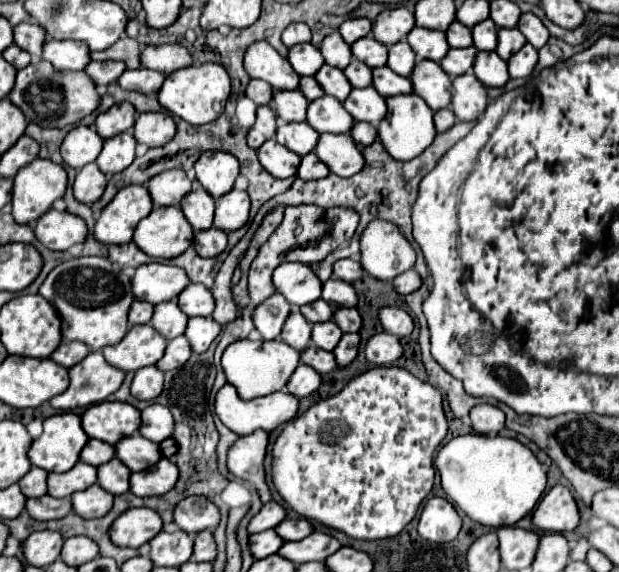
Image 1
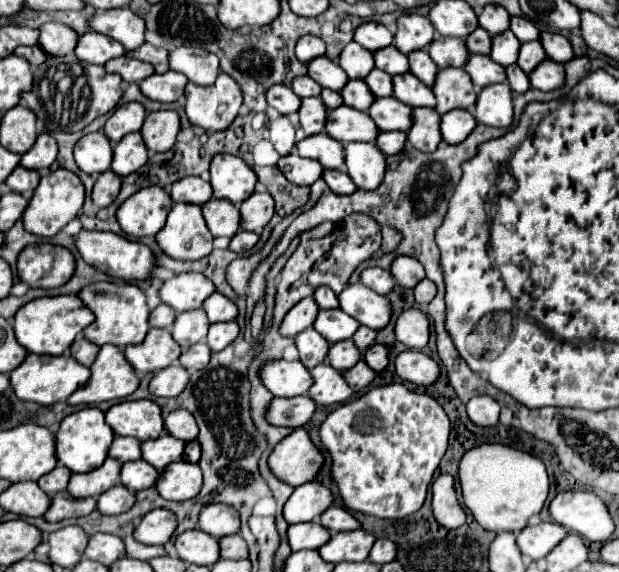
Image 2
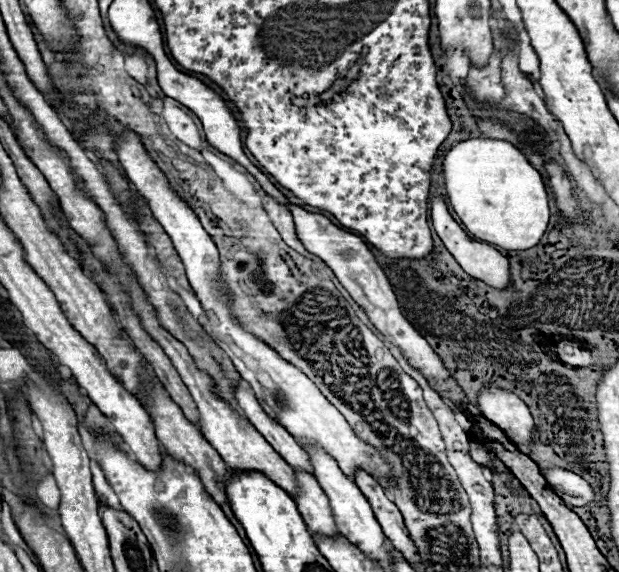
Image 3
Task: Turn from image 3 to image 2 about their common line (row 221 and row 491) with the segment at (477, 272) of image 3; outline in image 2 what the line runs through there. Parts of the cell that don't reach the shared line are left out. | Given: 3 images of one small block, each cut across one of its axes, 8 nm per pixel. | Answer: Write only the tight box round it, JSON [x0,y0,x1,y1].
[432,474,466,530]

